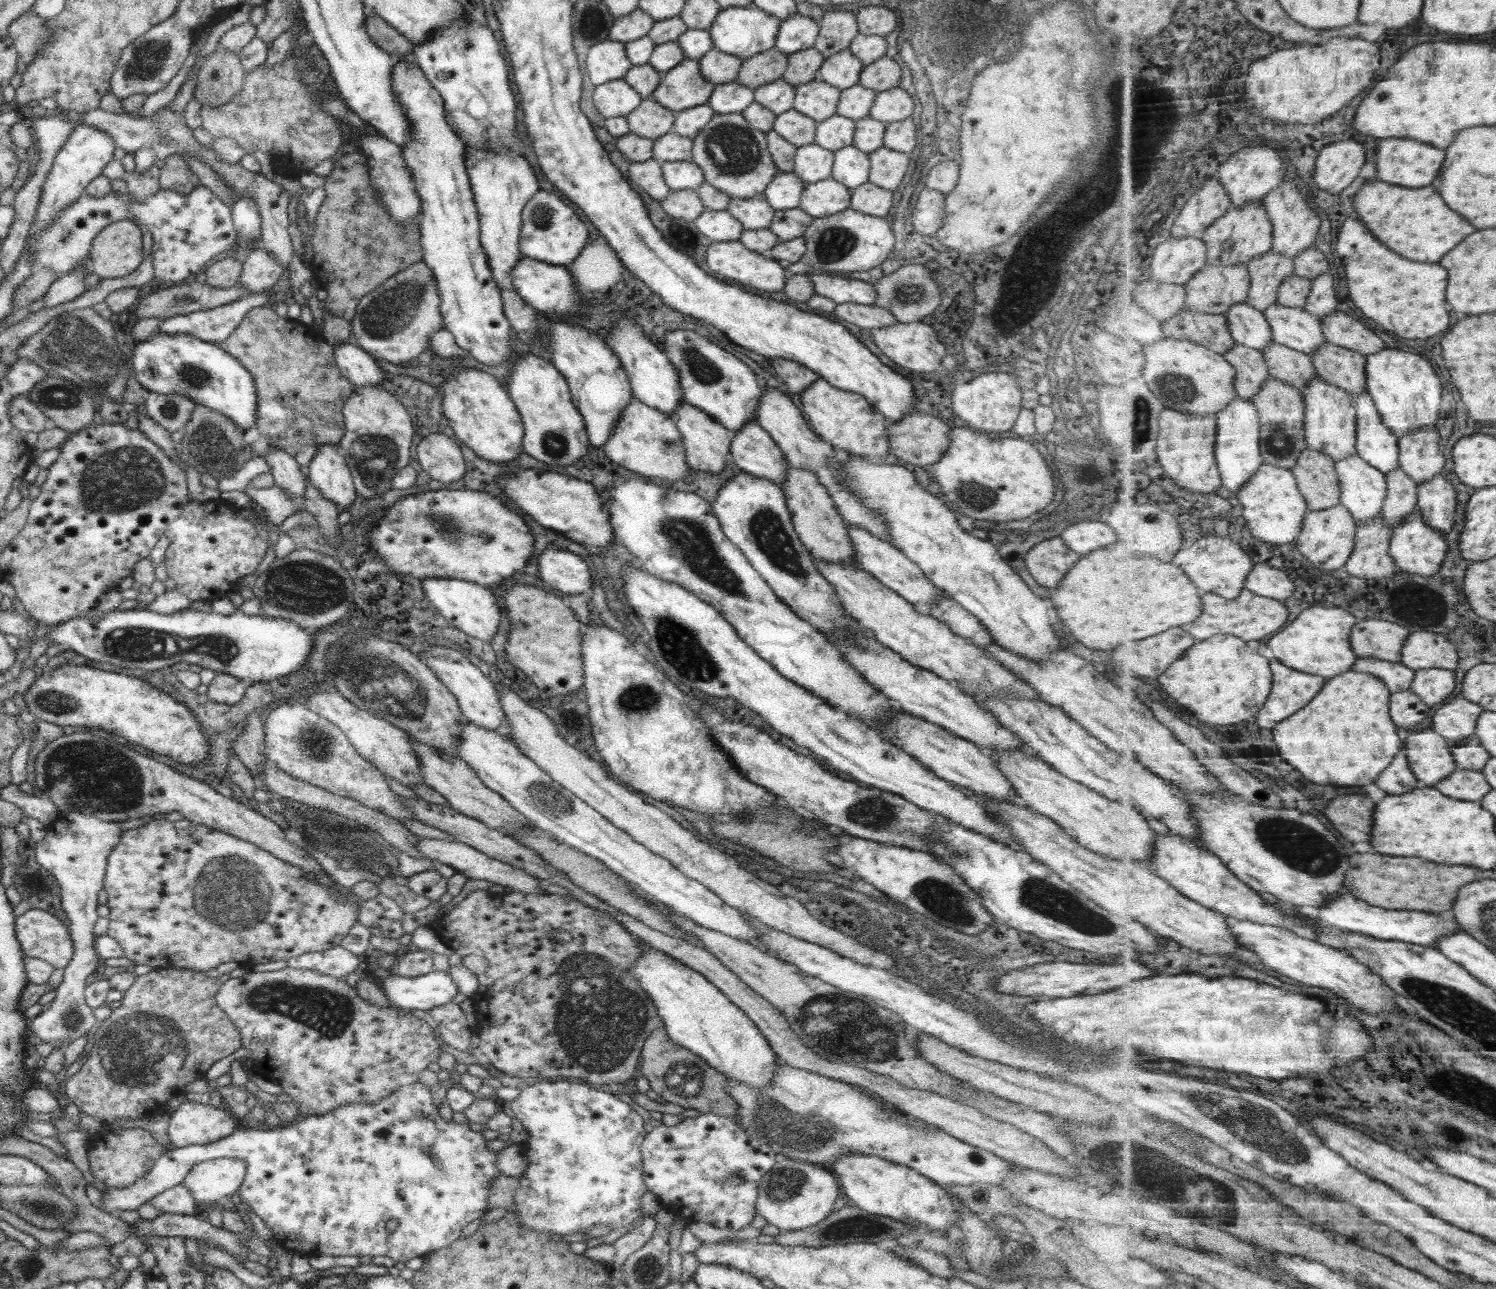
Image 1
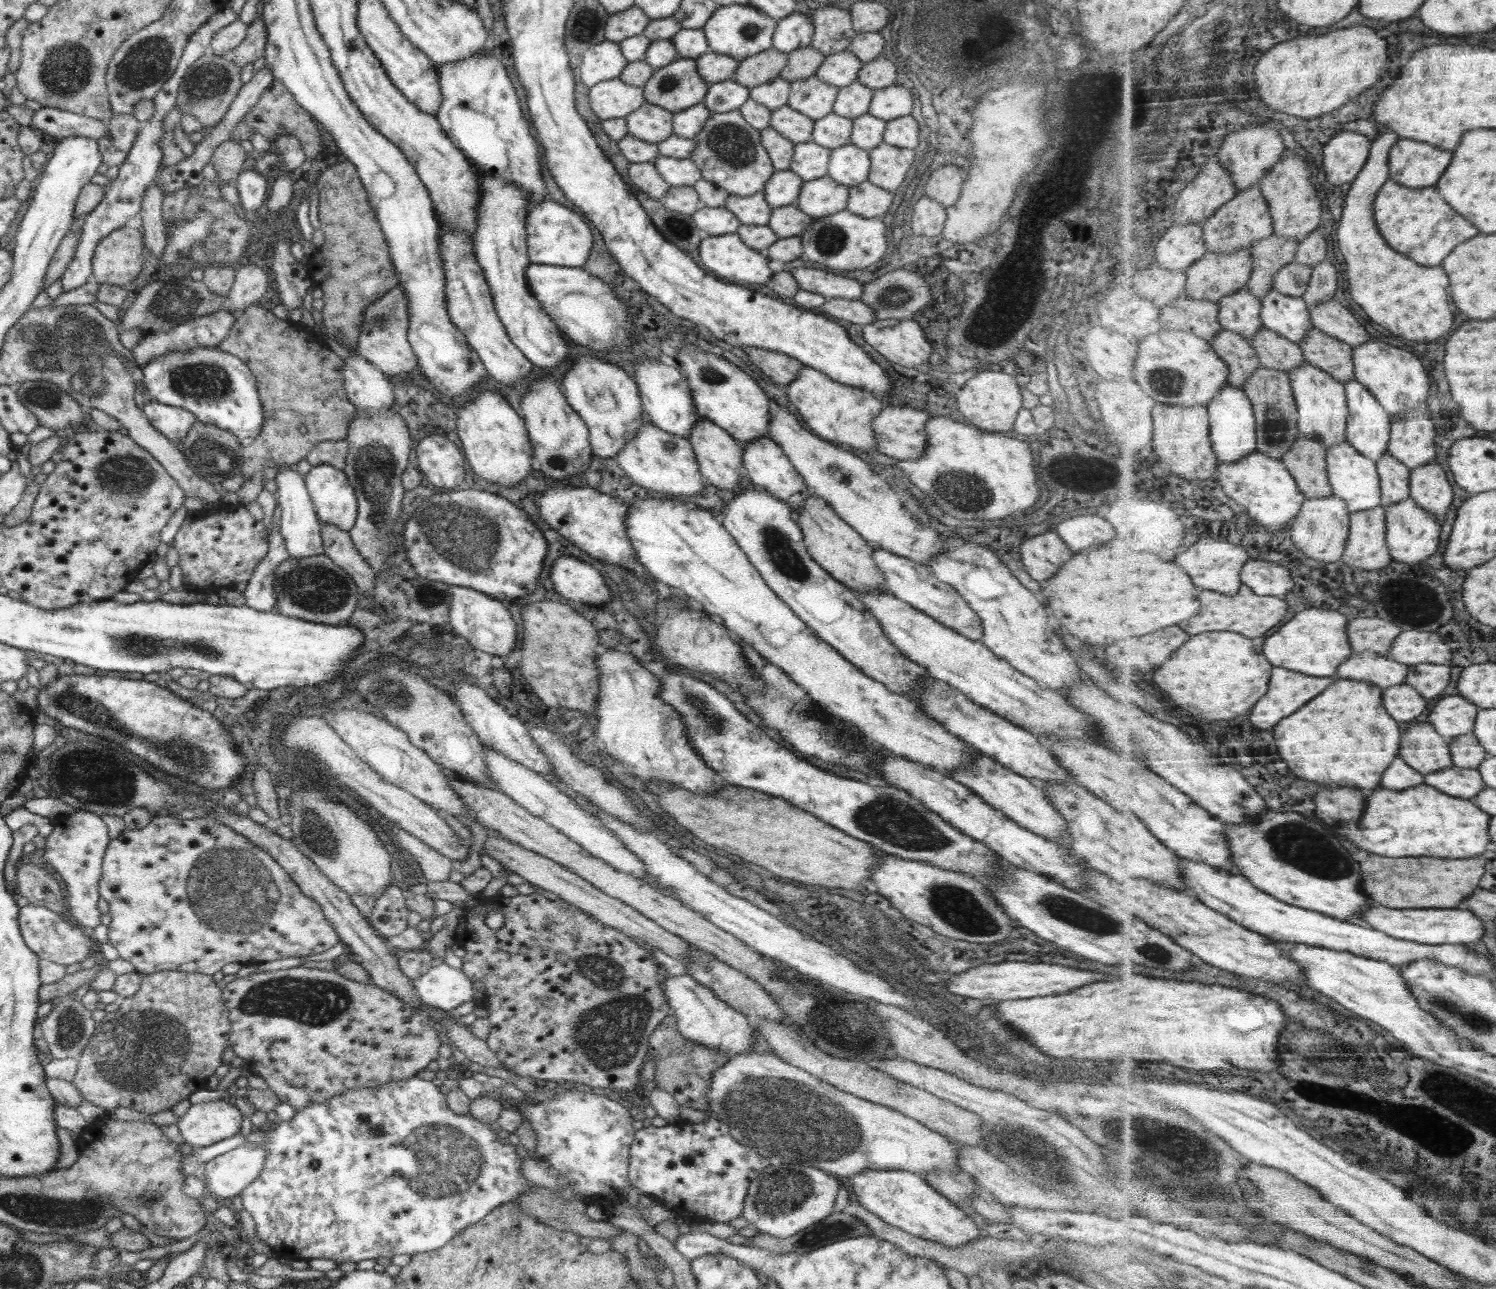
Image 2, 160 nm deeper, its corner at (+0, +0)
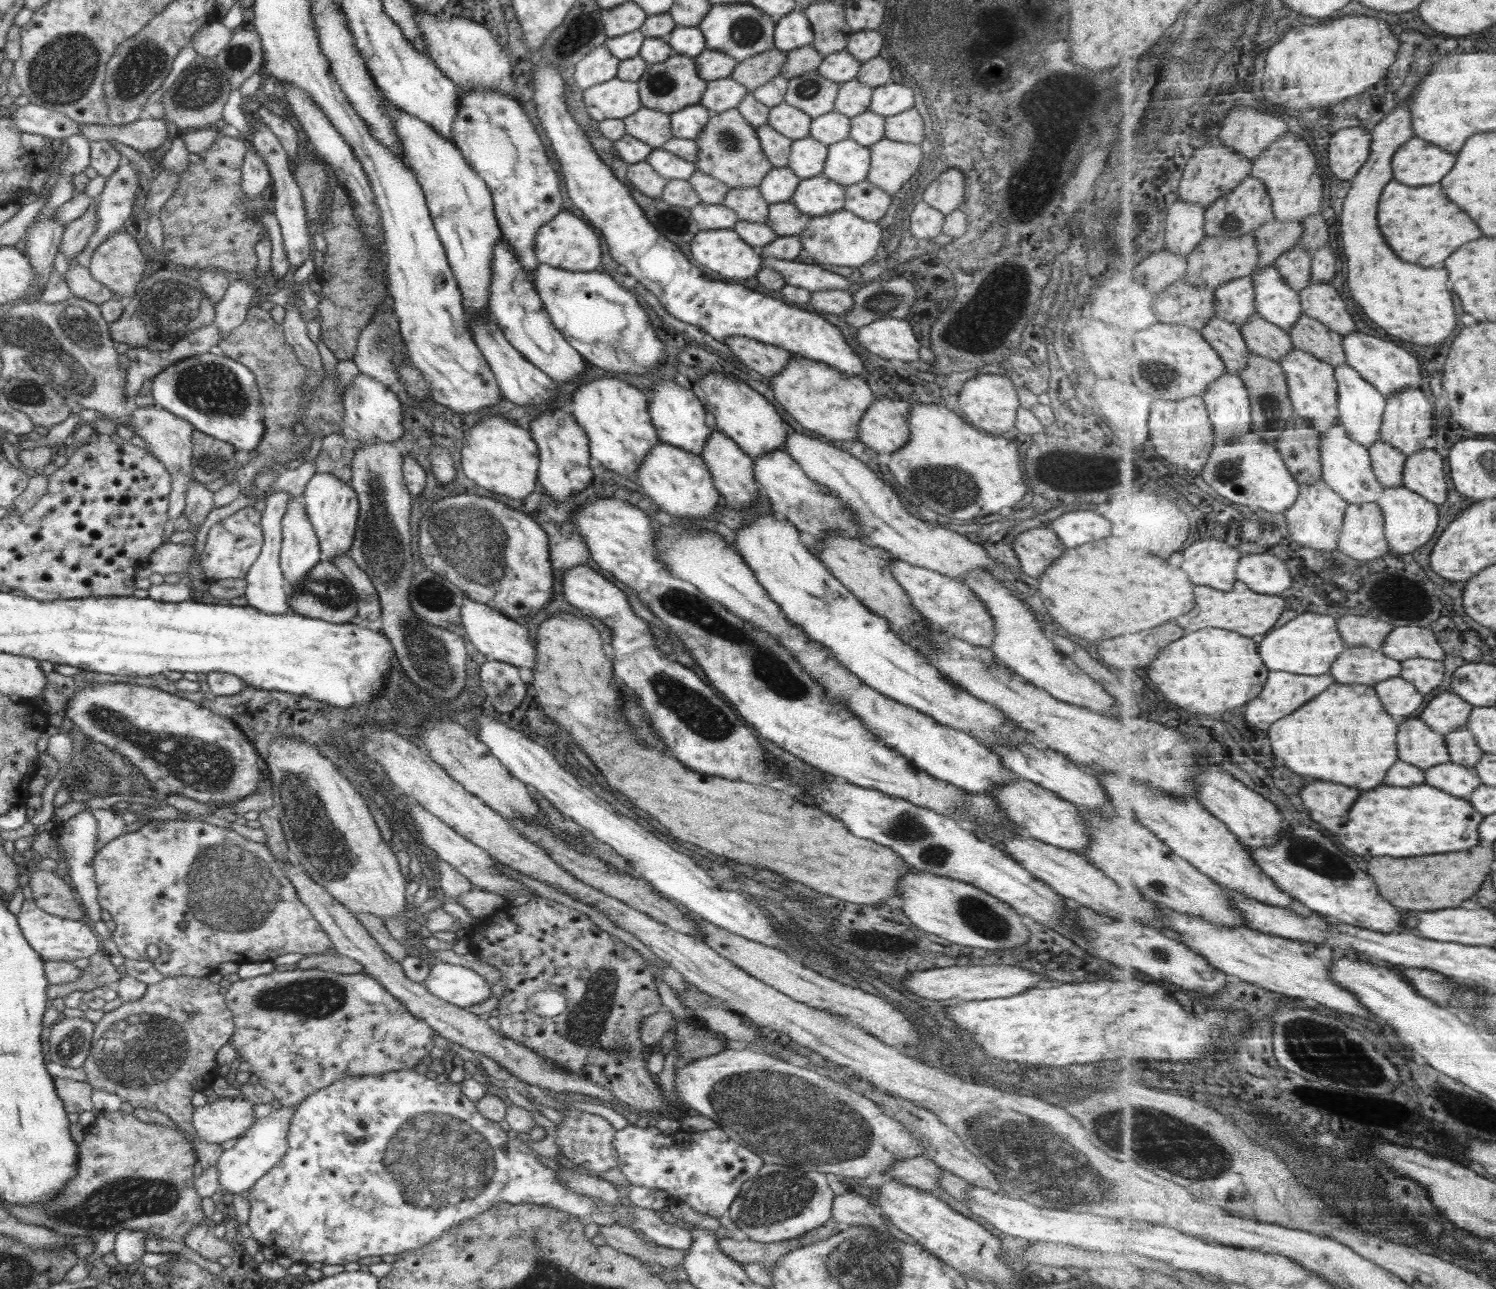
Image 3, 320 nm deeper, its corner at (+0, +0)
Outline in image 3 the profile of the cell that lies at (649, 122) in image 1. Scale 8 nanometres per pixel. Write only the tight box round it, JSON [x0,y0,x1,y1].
[622,107,671,149]

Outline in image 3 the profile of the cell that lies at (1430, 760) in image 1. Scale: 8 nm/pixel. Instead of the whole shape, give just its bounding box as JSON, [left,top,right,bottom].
[1399,716,1452,770]

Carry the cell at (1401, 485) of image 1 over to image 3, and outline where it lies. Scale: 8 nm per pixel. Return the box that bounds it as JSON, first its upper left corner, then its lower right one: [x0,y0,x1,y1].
[1369,438,1409,488]

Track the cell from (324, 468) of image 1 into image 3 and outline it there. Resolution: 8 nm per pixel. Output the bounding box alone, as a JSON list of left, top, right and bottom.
[302,472,359,562]

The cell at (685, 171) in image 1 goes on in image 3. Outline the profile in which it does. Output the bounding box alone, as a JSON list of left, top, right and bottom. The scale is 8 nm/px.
[647,149,696,181]

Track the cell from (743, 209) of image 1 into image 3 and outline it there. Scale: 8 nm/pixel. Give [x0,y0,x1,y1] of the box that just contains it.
[723,187,769,223]

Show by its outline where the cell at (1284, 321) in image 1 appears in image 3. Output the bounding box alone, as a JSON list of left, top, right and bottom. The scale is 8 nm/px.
[1252,264,1303,332]

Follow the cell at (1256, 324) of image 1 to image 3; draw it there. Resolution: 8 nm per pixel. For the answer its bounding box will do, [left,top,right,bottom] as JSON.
[1215,277,1257,326]

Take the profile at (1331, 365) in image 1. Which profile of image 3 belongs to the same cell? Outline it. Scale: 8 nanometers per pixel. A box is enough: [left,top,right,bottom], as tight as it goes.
[1290,313,1347,368]

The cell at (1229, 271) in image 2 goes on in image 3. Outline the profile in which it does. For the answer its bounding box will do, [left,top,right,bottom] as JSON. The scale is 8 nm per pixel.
[1186,233,1261,290]

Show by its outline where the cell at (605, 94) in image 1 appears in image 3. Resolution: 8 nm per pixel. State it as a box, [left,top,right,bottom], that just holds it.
[583,78,641,123]

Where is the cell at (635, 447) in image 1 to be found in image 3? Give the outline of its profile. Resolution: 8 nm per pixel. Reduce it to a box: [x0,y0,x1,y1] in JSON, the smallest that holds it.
[635,440,721,522]

